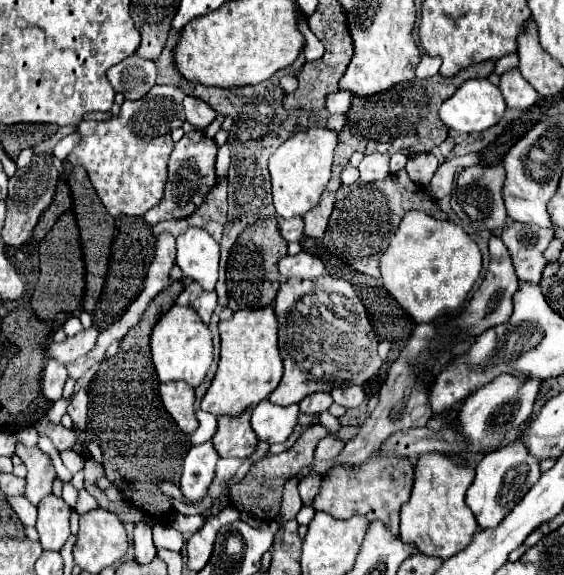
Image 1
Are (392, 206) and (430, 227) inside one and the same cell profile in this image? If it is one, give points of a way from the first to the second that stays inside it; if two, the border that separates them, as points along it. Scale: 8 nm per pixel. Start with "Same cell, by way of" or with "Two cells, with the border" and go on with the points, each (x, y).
Two cells, with the border (380, 278), (380, 258), (388, 249), (391, 239), (394, 237), (406, 212), (417, 210), (440, 220), (449, 219)

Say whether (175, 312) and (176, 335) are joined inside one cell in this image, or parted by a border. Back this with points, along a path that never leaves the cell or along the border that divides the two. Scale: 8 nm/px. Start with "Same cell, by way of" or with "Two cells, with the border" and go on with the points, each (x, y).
Same cell, by way of (173, 324)

